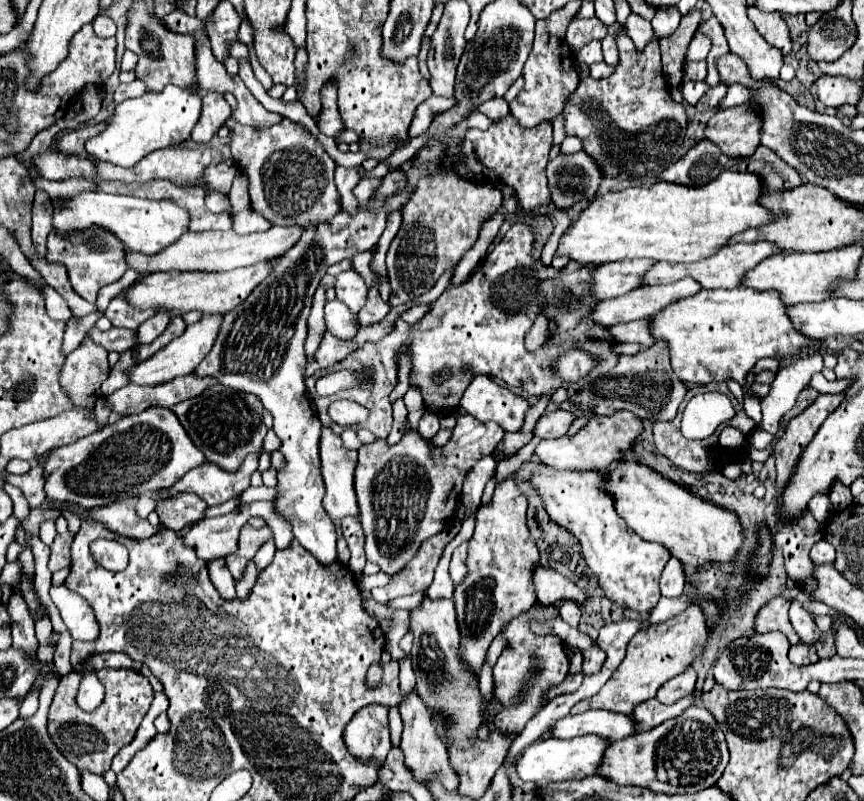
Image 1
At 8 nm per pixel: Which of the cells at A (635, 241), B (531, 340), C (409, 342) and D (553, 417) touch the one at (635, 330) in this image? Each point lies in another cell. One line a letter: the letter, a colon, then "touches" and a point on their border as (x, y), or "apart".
A: apart
B: apart
C: touches (611, 334)
D: apart

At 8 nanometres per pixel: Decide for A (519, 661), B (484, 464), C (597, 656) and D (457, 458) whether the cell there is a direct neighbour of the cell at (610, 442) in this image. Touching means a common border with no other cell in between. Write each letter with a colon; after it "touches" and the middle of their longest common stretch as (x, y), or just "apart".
A: apart
B: apart
C: apart
D: apart

